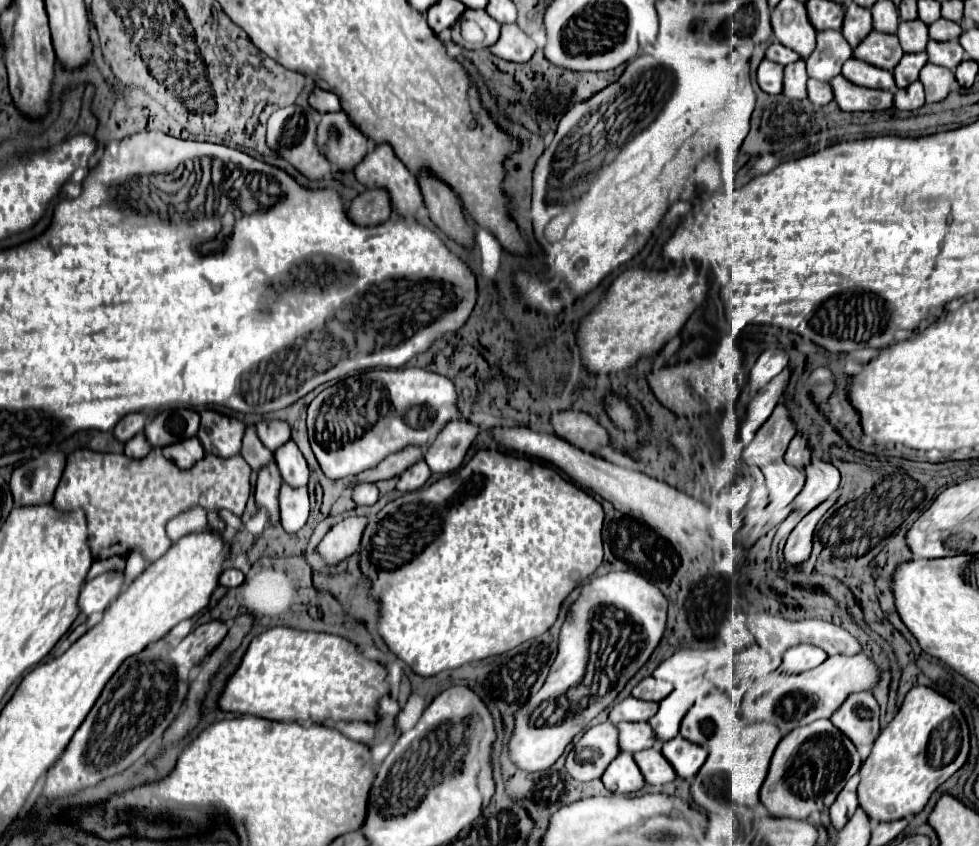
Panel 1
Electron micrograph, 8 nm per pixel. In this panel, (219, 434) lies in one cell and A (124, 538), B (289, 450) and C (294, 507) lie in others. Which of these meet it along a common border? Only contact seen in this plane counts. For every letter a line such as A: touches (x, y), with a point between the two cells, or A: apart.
A: touches (221, 456)
B: apart
C: apart

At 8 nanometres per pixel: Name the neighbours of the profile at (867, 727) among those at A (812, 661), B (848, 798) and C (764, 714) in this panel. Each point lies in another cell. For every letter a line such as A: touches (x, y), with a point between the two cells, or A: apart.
A: apart
B: apart
C: touches (848, 698)

